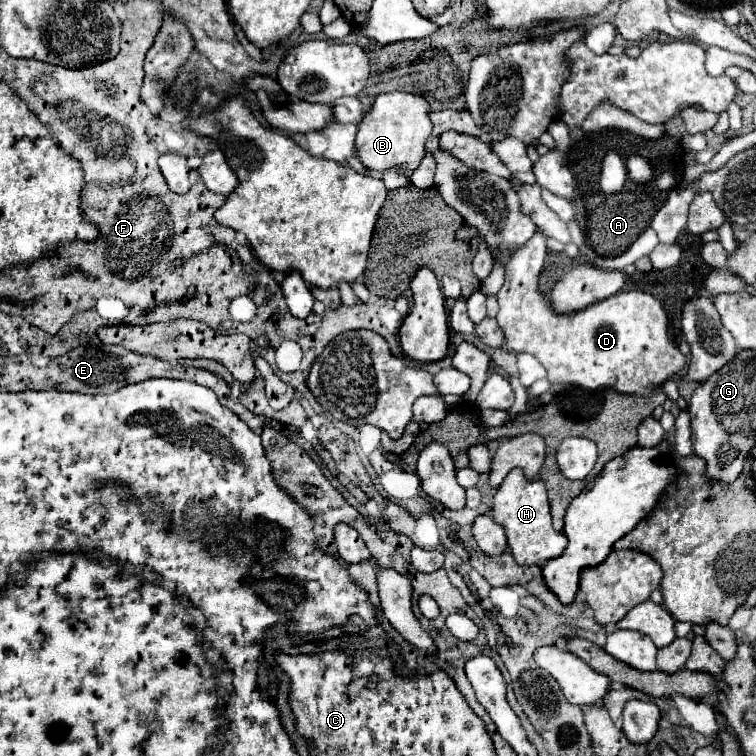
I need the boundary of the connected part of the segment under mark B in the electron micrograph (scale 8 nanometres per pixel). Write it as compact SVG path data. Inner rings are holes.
M398 90L378 94L376 102L366 112L356 132L356 150L362 164L378 172L402 166L404 172L410 176L424 158L426 140L432 134L432 122L428 114L430 114L430 104L418 94L408 94Z

